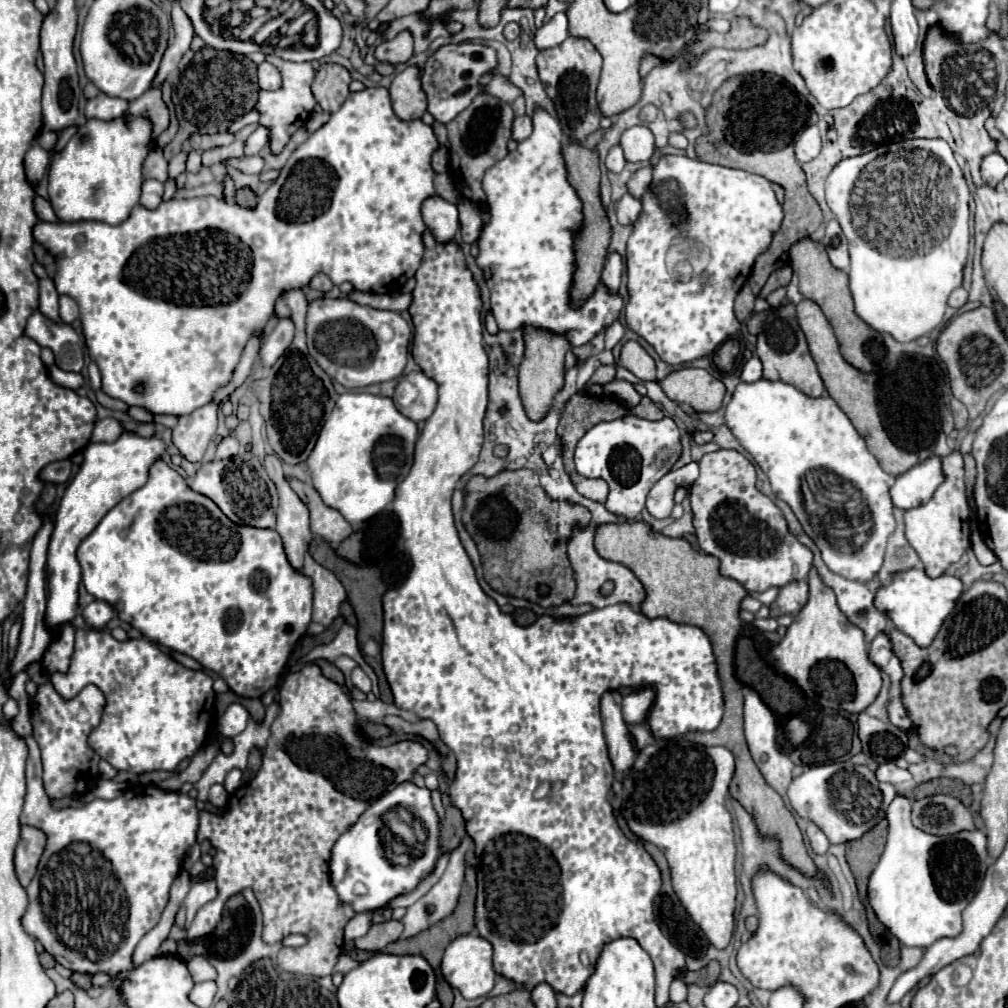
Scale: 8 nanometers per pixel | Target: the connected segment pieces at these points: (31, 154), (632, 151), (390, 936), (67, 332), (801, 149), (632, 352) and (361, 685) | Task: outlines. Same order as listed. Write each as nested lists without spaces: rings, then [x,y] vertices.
[[[34,141],[30,151],[24,157],[24,169],[26,169],[26,179],[30,183],[40,183],[40,179],[46,175],[50,163],[50,155]]]
[[[642,125],[624,131],[620,145],[626,161],[648,161],[654,155],[654,135]]]
[[[386,921],[380,925],[372,925],[364,937],[354,941],[354,945],[364,951],[382,951],[388,943],[398,941],[400,933],[402,933],[400,921]]]
[[[40,311],[32,313],[26,325],[26,335],[38,341],[40,347],[50,347],[56,357],[56,365],[64,371],[80,373],[84,367],[84,345],[78,333],[70,325],[52,323]]]
[[[816,125],[804,129],[796,141],[796,159],[800,163],[812,161],[820,153],[820,133]]]
[[[626,341],[622,345],[620,363],[632,371],[640,381],[654,381],[656,379],[656,365],[654,359],[644,351],[638,341]]]
[[[356,667],[354,671],[352,671],[352,685],[356,687],[356,689],[360,689],[362,693],[370,693],[370,679],[366,677],[366,673],[360,669],[360,667]]]

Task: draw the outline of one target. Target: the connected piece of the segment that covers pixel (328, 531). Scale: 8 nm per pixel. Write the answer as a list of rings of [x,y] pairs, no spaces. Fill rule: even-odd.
[[[292,481],[290,485],[310,511],[310,531],[314,535],[328,543],[342,543],[352,533],[352,525],[336,509],[326,507],[310,483]]]

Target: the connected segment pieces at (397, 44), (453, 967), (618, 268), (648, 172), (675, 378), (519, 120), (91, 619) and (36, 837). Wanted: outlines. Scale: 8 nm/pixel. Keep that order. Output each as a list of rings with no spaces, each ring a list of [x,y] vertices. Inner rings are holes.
[[[408,31],[396,35],[392,41],[382,41],[376,51],[374,57],[378,61],[386,61],[392,65],[398,63],[406,63],[412,57],[412,35]]]
[[[460,935],[456,937],[442,957],[440,971],[452,989],[458,989],[464,999],[478,999],[492,991],[496,973],[492,969],[492,945],[480,935]]]
[[[612,253],[602,271],[602,283],[606,285],[606,289],[610,289],[610,293],[618,293],[620,275],[622,275],[622,259],[618,253]]]
[[[644,167],[644,169],[638,169],[634,173],[634,177],[630,179],[628,183],[628,193],[636,199],[642,199],[642,195],[646,193],[646,189],[650,187],[650,181],[652,181],[652,167]]]
[[[706,369],[672,371],[666,379],[662,379],[662,389],[670,399],[674,399],[676,403],[688,403],[698,413],[718,411],[722,407],[722,399],[724,399],[724,383],[720,379],[714,379]]]
[[[522,115],[522,117],[516,117],[514,119],[514,125],[512,125],[512,139],[514,141],[524,141],[526,137],[530,137],[532,133],[532,121],[528,115]]]
[[[92,601],[88,607],[82,609],[82,615],[92,627],[104,627],[116,613],[112,605],[106,605],[106,601]]]
[[[22,825],[20,841],[18,841],[16,855],[14,855],[14,865],[16,865],[18,881],[24,887],[28,887],[28,883],[32,881],[32,877],[38,869],[38,861],[44,853],[44,847],[46,847],[46,833],[42,833],[36,827]]]

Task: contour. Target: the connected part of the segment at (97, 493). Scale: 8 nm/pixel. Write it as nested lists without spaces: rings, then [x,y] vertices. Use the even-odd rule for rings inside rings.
[[[124,431],[116,441],[112,443],[90,443],[84,449],[84,461],[80,465],[80,471],[68,485],[58,513],[56,513],[56,525],[50,537],[48,547],[48,575],[50,575],[50,599],[46,605],[46,623],[48,625],[64,625],[70,619],[74,619],[78,611],[78,583],[80,583],[80,565],[76,559],[76,549],[84,537],[88,537],[96,525],[102,521],[102,517],[118,505],[124,497],[138,491],[142,485],[146,485],[150,475],[150,465],[154,461],[162,459],[166,453],[166,443],[152,437],[140,437],[132,431]]]

